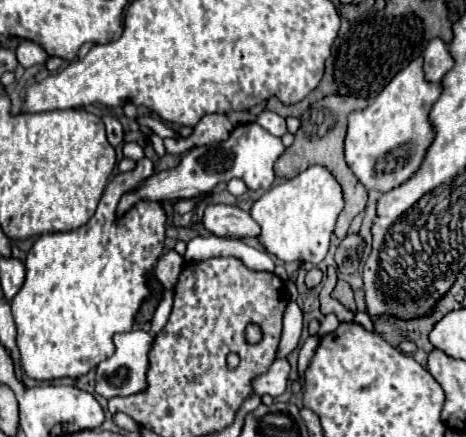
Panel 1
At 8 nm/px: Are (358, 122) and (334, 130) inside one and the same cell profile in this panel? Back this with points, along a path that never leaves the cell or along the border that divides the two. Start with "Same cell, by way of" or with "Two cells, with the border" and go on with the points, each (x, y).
Two cells, with the border (368, 191), (345, 162), (344, 139), (348, 128), (348, 117), (351, 115), (351, 112), (363, 110), (363, 108), (368, 106), (369, 102)

